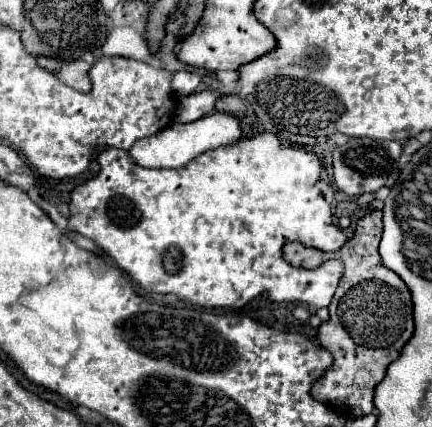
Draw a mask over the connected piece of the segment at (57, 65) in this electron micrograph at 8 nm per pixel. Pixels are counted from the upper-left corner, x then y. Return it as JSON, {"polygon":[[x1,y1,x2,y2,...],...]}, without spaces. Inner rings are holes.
{"polygon":[[36,57,38,65,56,73,56,77,60,81,64,81,68,87,80,91,80,93,88,93,90,91,90,79,88,79,88,69,90,65,82,59,74,59,74,61,58,61,52,57]]}

